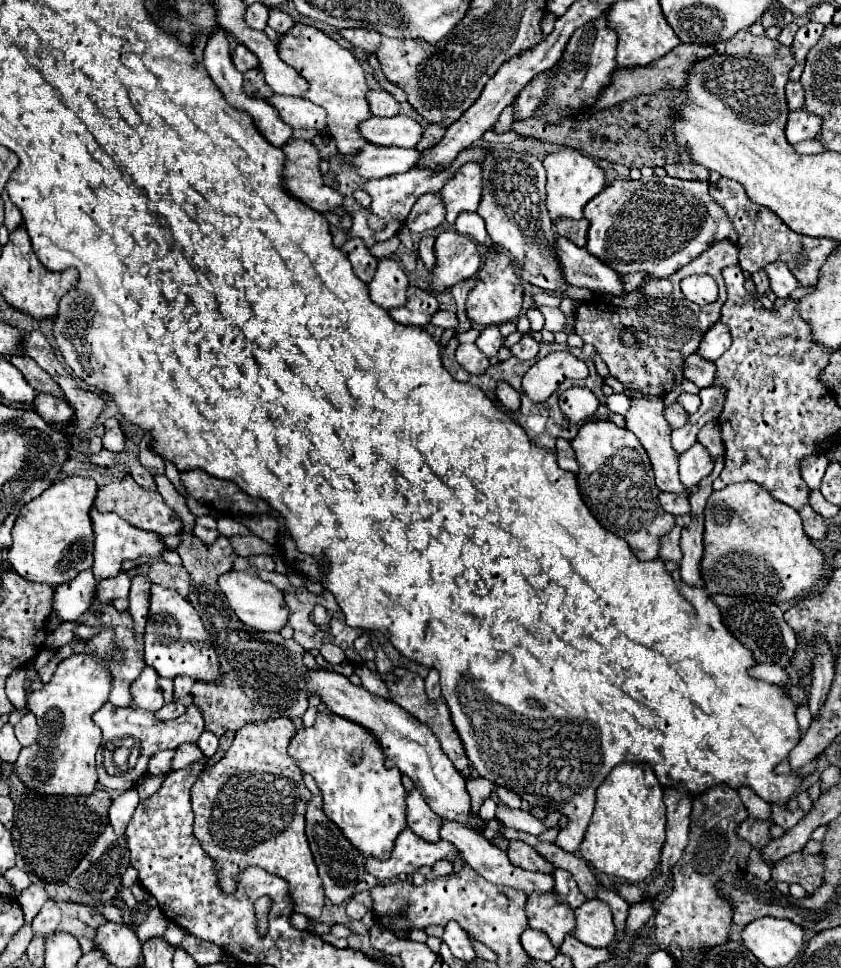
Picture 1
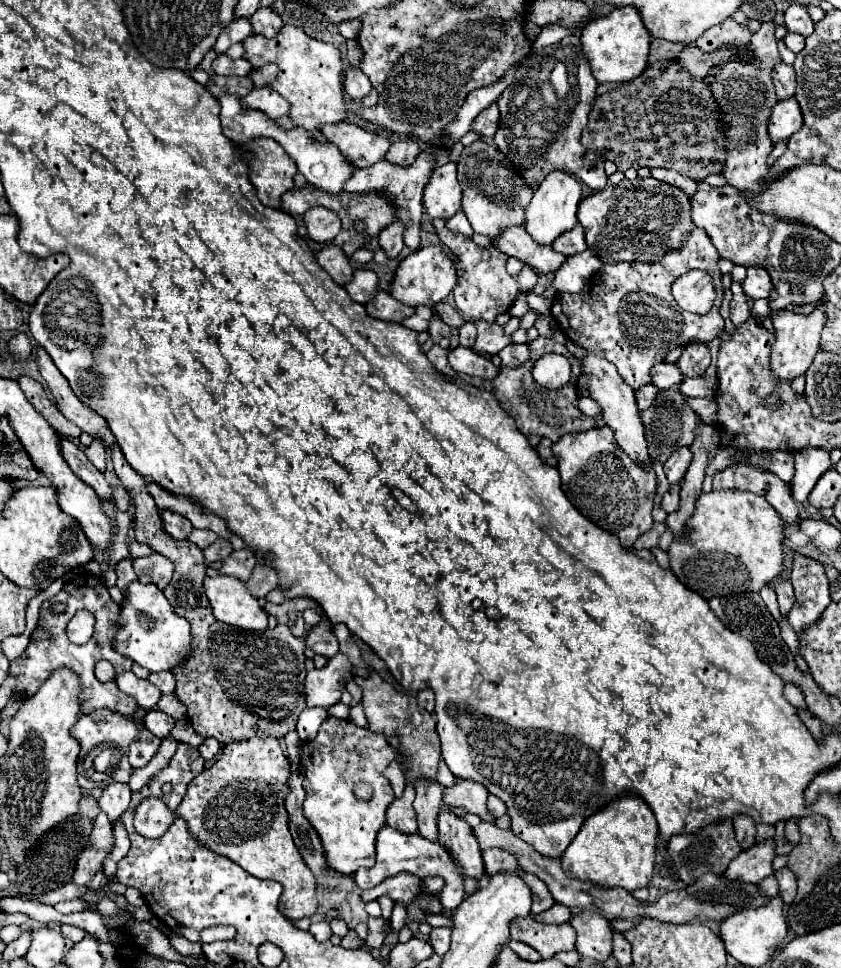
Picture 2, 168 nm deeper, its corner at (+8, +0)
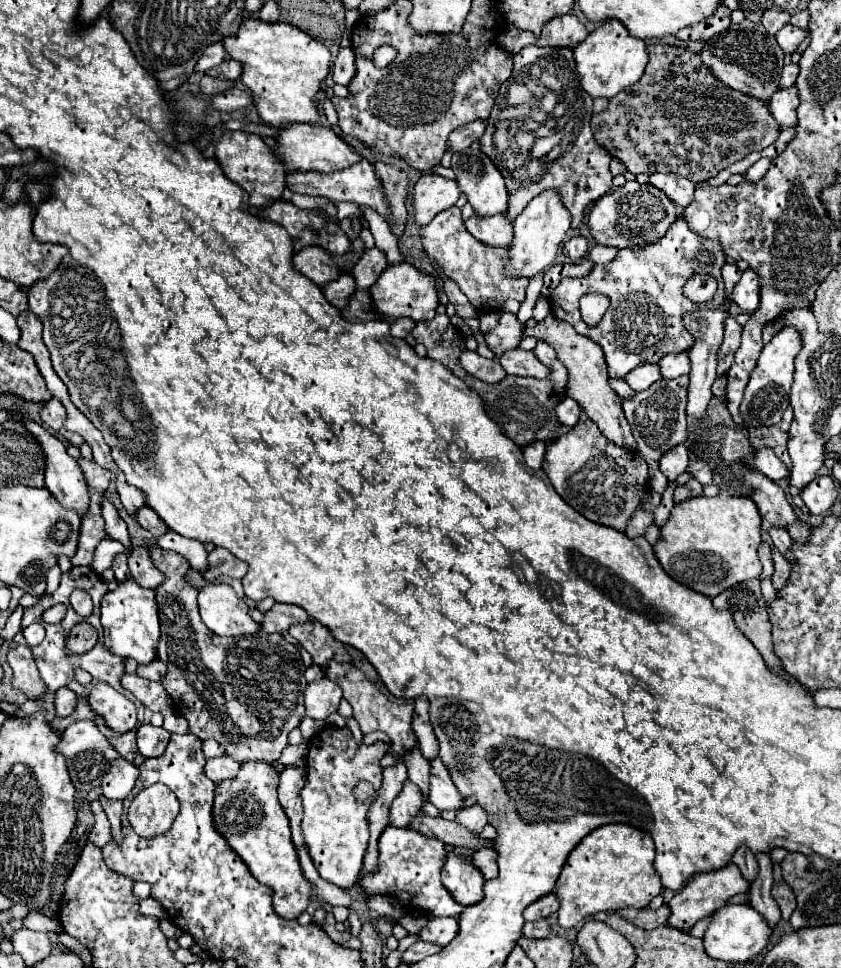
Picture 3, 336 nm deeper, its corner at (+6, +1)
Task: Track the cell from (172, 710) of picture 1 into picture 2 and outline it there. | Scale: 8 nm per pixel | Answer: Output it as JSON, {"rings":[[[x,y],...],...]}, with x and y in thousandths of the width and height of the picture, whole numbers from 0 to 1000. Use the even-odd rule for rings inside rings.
{"rings":[[[178,733],[171,742],[171,750],[188,762],[197,762],[207,752],[207,742],[193,733]]]}

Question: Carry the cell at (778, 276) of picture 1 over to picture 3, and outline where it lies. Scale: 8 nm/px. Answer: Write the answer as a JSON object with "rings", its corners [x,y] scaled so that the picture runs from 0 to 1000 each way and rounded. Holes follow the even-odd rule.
{"rings":[[[887,278],[880,290],[873,294],[870,311],[887,323],[894,323],[901,317],[901,284]]]}

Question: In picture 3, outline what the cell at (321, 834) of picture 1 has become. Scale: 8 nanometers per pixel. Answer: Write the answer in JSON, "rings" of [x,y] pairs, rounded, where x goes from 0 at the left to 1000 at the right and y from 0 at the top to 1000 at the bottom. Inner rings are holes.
{"rings":[[[340,792],[333,799],[333,811],[331,811],[331,825],[333,832],[338,834],[342,846],[345,846],[345,854],[347,854],[347,869],[352,875],[361,873],[361,867],[357,863],[357,850],[359,850],[359,825],[357,825],[357,817],[361,813],[364,807],[364,799],[361,794],[354,792]]]}

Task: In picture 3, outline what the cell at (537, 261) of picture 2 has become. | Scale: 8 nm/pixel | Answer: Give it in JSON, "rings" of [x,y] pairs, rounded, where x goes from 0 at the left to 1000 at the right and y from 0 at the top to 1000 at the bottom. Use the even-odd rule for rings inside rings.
{"rings":[[[564,220],[559,226],[552,228],[552,232],[559,243],[564,243],[566,247],[571,247],[578,253],[602,255],[602,251],[606,251],[609,230],[599,222],[571,224]]]}

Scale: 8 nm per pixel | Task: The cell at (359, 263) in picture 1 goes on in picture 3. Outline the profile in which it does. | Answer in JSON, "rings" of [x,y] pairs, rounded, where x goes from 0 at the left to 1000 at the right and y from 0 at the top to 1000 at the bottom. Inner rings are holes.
{"rings":[[[364,255],[357,257],[347,268],[350,278],[354,282],[364,284],[369,290],[373,290],[378,296],[385,296],[388,292],[397,290],[404,284],[402,274],[392,268],[392,263],[380,255]]]}

